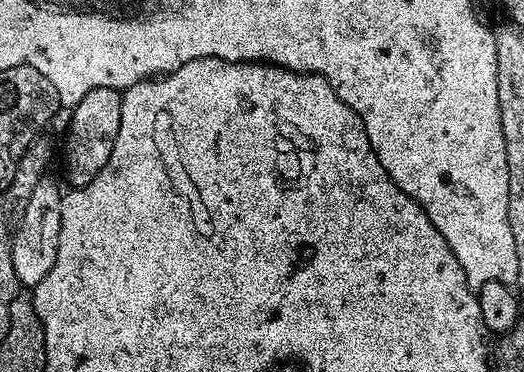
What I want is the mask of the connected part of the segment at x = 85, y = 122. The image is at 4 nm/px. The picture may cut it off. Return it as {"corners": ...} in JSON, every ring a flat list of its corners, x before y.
{"corners":[[94,88,72,108,64,144,66,178,73,189,85,187,106,166,121,128,123,95,112,88]]}

